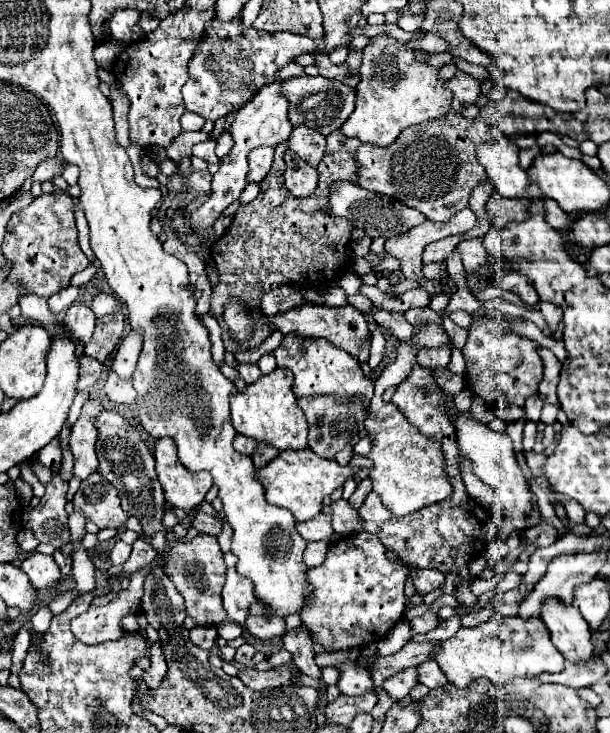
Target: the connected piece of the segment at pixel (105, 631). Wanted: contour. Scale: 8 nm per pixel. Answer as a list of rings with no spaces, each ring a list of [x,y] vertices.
[[[142,568],[138,572],[134,572],[130,576],[130,586],[128,590],[122,590],[110,604],[102,606],[102,608],[88,608],[84,614],[80,614],[78,618],[72,620],[72,632],[76,634],[78,640],[82,640],[84,644],[102,644],[106,640],[118,640],[124,634],[124,628],[120,626],[120,620],[130,614],[132,608],[138,608],[142,602],[142,584],[146,574],[150,572],[150,568]]]

